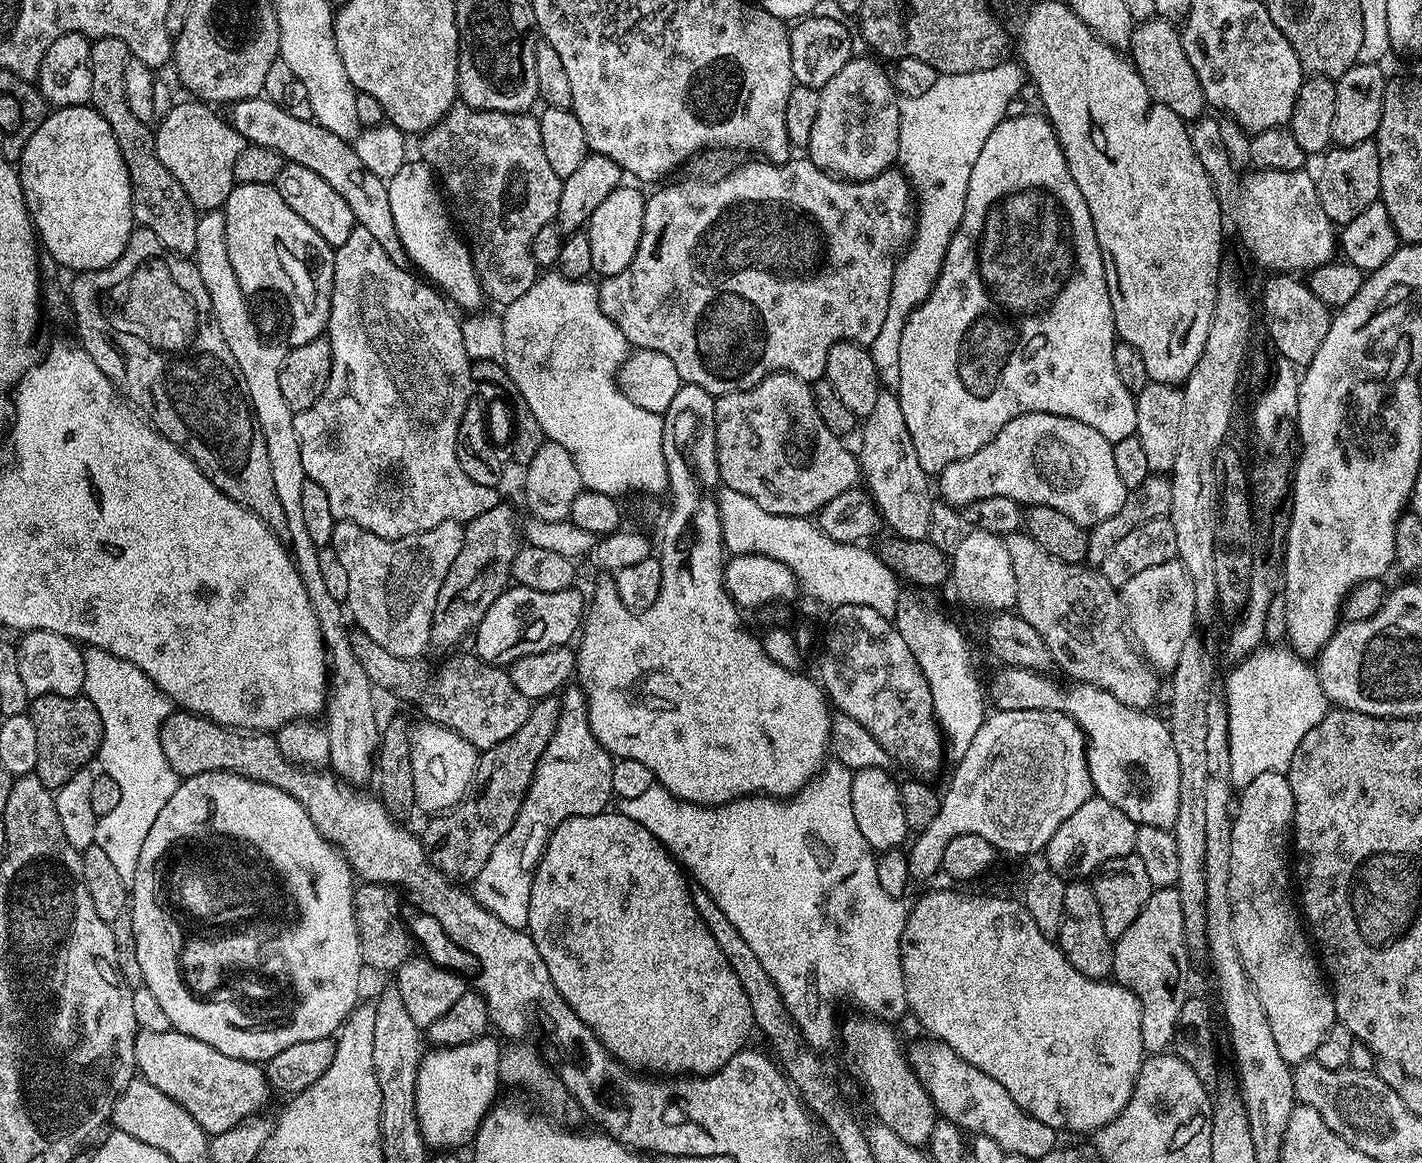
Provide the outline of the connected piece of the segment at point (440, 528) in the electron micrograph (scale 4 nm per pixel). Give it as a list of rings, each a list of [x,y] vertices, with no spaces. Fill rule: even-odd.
[[[345,520],[336,521],[334,526],[334,534],[332,535],[331,547],[338,554],[338,559],[342,561],[342,567],[346,569],[346,574],[350,581],[350,594],[346,601],[347,611],[356,619],[355,627],[359,631],[364,632],[370,638],[374,638],[374,642],[378,642],[378,646],[382,646],[382,650],[390,650],[392,656],[398,658],[406,658],[407,660],[415,660],[423,657],[424,651],[429,651],[432,643],[432,619],[434,618],[434,602],[438,598],[438,590],[442,590],[442,582],[446,578],[446,574],[450,574],[450,566],[454,566],[454,558],[458,558],[458,550],[462,550],[462,538],[464,537],[464,524],[459,520],[451,520],[450,522],[442,522],[438,526],[434,526],[434,530],[426,530],[418,534],[410,534],[406,538],[398,538],[397,540],[387,540],[378,534],[370,534],[370,530],[362,530],[362,526],[358,526],[354,522],[346,522]]]

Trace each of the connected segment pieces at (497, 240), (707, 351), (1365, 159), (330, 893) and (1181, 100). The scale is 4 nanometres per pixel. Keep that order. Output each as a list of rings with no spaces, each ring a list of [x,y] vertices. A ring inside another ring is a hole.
[[[453,106],[429,132],[423,133],[421,140],[424,141],[420,144],[419,155],[432,167],[433,172],[439,174],[439,183],[451,207],[460,211],[460,220],[464,223],[462,232],[470,245],[472,265],[485,297],[499,306],[522,298],[538,277],[532,243],[536,241],[542,226],[555,221],[562,183],[562,177],[550,170],[550,161],[542,151],[539,119],[532,114],[477,112],[475,108],[467,106]]]
[[[789,158],[784,164],[759,163],[733,167],[726,177],[707,182],[700,179],[670,184],[661,192],[649,195],[644,205],[642,238],[630,266],[626,266],[622,274],[601,279],[598,284],[602,310],[615,322],[617,333],[626,337],[633,349],[666,355],[674,362],[683,383],[702,386],[702,390],[714,397],[752,388],[773,372],[791,372],[802,381],[815,382],[823,377],[826,358],[840,340],[872,345],[874,338],[878,338],[878,330],[882,330],[882,322],[886,322],[897,259],[908,247],[916,227],[914,193],[903,171],[889,170],[869,180],[842,180],[820,171],[807,158]]]
[[[1375,139],[1358,142],[1354,146],[1332,146],[1323,153],[1320,173],[1315,173],[1316,189],[1322,210],[1333,225],[1343,226],[1354,222],[1366,206],[1377,203],[1380,198],[1380,159]]]
[[[207,772],[190,776],[181,779],[178,790],[174,790],[170,802],[166,802],[164,812],[154,818],[154,826],[150,826],[150,834],[146,834],[142,850],[144,852],[138,854],[138,866],[130,872],[130,915],[134,950],[138,954],[144,987],[151,986],[154,980],[166,980],[178,975],[180,984],[184,984],[184,992],[188,992],[192,1000],[197,1000],[192,1008],[182,1006],[174,1014],[166,1014],[166,1018],[170,1018],[171,1031],[198,1038],[198,1042],[206,1042],[206,1046],[214,1046],[214,1050],[230,1058],[257,1062],[266,1062],[274,1058],[274,1054],[282,1054],[286,1046],[294,1046],[296,1042],[326,1040],[339,1033],[341,1024],[361,999],[360,968],[365,967],[354,910],[354,873],[344,853],[318,834],[314,822],[310,822],[310,814],[302,810],[297,800],[274,786],[254,782],[233,772]],[[252,1004],[258,1004],[258,1024],[252,1024]]]
[[[1153,18],[1141,20],[1132,29],[1130,59],[1136,72],[1146,82],[1146,90],[1162,106],[1174,110],[1186,122],[1200,119],[1206,112],[1204,91],[1198,82],[1198,74],[1194,74],[1194,66],[1186,58],[1186,50],[1182,50],[1180,33],[1177,25],[1171,20]]]

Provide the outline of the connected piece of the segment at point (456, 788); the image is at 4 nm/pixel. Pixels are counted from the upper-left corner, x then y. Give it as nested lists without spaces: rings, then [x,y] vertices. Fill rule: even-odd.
[[[423,722],[411,729],[410,762],[414,766],[415,807],[427,814],[439,814],[453,808],[472,786],[478,750],[466,738],[440,724]]]

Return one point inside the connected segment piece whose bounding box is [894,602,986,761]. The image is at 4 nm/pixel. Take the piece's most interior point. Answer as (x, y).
(939, 648)

